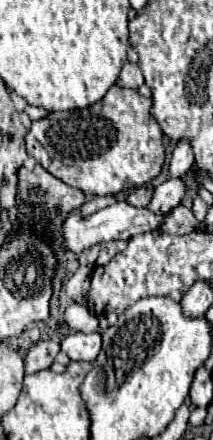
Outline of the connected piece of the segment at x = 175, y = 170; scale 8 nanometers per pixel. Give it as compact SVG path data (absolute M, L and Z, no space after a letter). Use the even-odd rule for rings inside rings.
M179 141L173 149L173 157L169 163L169 175L171 177L185 177L187 171L193 167L193 151L191 145L185 141Z

